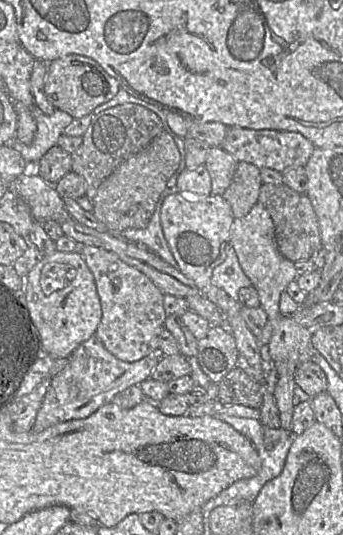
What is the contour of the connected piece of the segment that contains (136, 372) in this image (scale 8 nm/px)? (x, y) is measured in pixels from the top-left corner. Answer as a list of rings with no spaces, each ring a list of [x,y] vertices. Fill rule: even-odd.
[[[92,335],[73,351],[67,366],[51,379],[32,431],[42,432],[62,422],[89,417],[102,405],[110,403],[119,392],[150,379],[162,356],[158,352],[135,362],[125,362],[111,354],[100,339]]]

